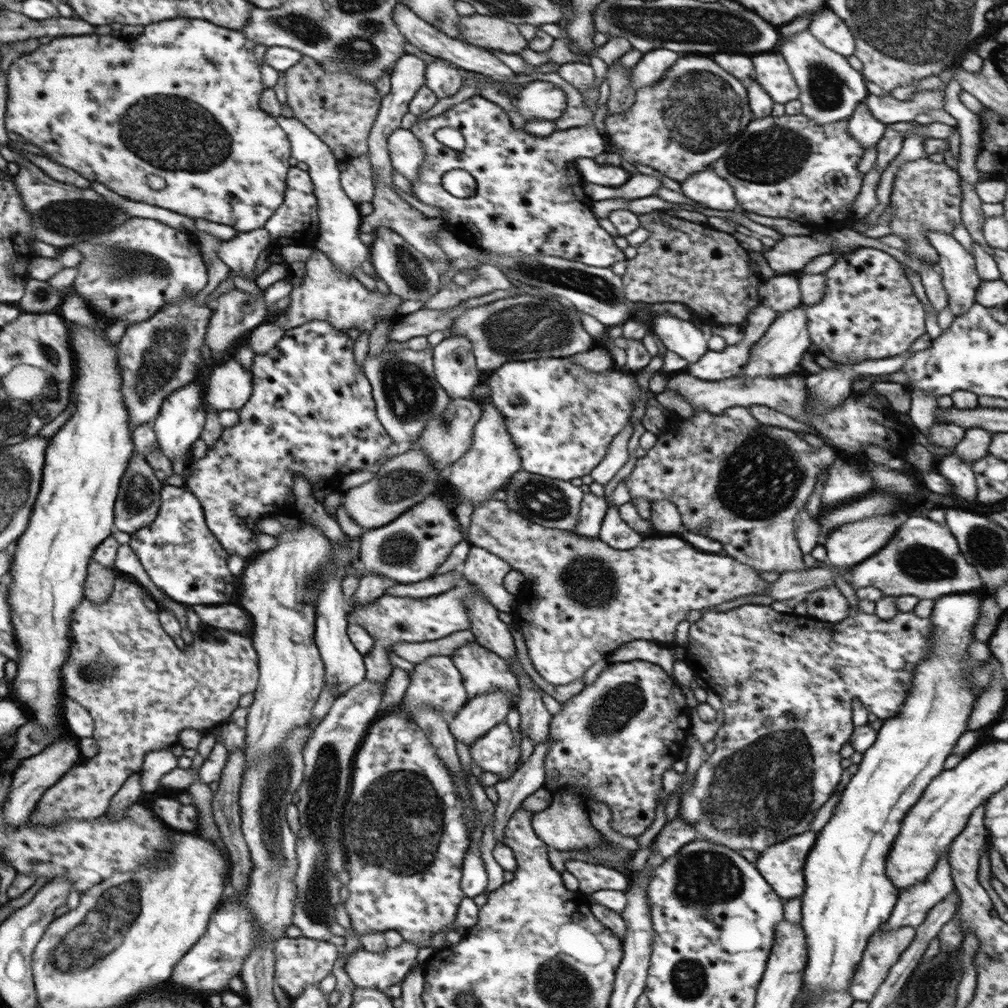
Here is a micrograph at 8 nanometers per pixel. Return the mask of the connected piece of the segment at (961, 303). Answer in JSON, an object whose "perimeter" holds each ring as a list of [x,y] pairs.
{"perimeter":[[[927,230],[927,239],[939,254],[939,260],[936,262],[936,266],[942,277],[942,286],[947,292],[947,307],[954,316],[962,316],[974,306],[975,294],[982,281],[978,276],[975,258],[952,235],[946,234],[945,232]]]}

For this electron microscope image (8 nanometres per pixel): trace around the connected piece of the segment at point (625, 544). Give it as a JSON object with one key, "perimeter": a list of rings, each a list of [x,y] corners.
{"perimeter":[[[607,505],[607,514],[602,520],[599,539],[616,550],[630,550],[640,544],[643,536],[620,519],[619,508],[616,505]]]}

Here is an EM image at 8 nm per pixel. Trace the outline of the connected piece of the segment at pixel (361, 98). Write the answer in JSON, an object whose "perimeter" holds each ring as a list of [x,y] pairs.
{"perimeter":[[[306,55],[280,73],[284,78],[288,106],[292,108],[300,128],[312,131],[320,145],[328,146],[339,162],[347,162],[367,153],[367,140],[379,115],[382,99],[374,83],[364,82],[353,72],[326,72]]]}

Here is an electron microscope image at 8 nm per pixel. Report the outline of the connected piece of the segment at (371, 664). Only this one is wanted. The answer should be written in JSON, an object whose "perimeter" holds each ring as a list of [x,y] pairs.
{"perimeter":[[[462,578],[458,585],[442,594],[437,594],[436,596],[429,596],[428,598],[410,598],[384,594],[368,604],[355,604],[355,606],[350,607],[348,616],[353,618],[352,623],[359,624],[363,629],[366,629],[370,633],[370,636],[373,636],[375,640],[372,651],[364,654],[363,659],[366,669],[365,678],[372,682],[382,682],[389,678],[393,666],[388,660],[388,655],[390,655],[390,652],[394,652],[394,644],[398,644],[398,642],[426,642],[438,640],[453,632],[470,629],[470,615],[467,613],[467,604],[465,603],[465,600],[467,600],[467,596],[469,596],[471,592],[482,593],[477,587],[477,584],[470,582],[466,578]]]}

